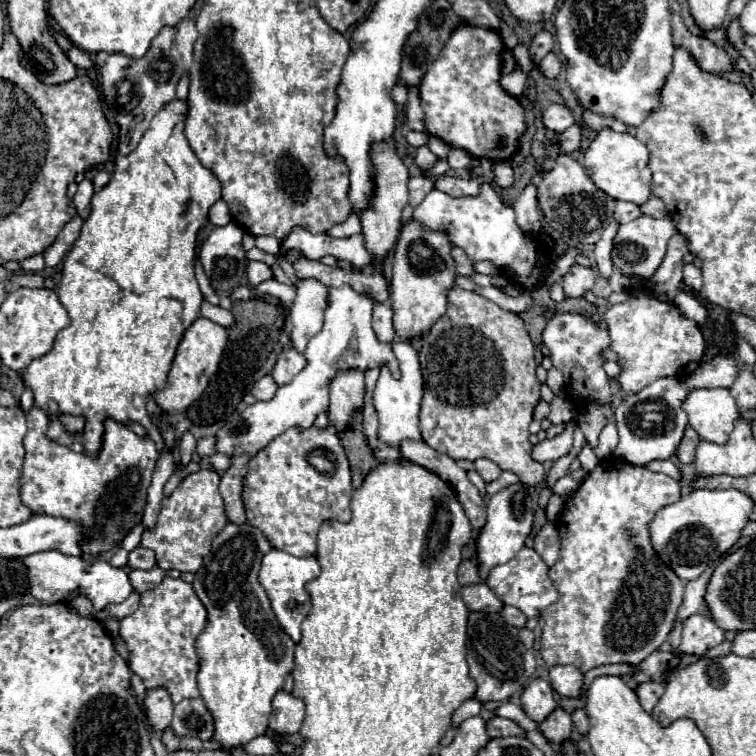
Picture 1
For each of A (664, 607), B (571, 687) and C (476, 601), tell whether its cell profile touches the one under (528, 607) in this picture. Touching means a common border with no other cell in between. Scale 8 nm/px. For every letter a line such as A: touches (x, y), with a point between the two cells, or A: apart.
A: touches (555, 589)
B: apart
C: touches (494, 593)

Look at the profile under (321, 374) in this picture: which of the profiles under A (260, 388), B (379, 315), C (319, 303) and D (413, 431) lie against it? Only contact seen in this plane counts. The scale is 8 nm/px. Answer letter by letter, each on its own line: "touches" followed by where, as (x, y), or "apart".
A: touches (269, 399)
B: touches (373, 328)
C: touches (322, 320)
D: touches (396, 362)

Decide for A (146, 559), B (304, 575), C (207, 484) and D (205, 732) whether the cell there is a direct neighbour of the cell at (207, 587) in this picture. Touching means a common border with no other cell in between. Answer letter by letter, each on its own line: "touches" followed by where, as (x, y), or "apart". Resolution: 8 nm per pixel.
A: apart
B: touches (270, 601)
C: touches (210, 546)
D: touches (211, 715)

